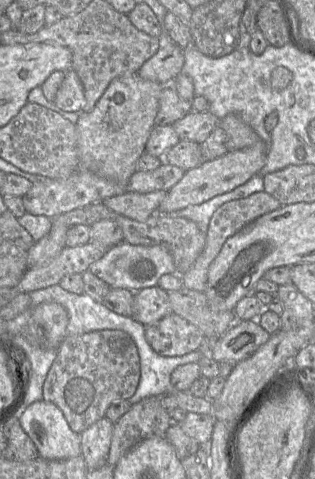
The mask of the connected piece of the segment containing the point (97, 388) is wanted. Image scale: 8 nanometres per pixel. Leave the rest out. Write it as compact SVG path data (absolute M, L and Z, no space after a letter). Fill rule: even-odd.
M99 330L66 337L43 384L43 400L56 405L63 413L69 427L81 434L92 424L105 417L107 408L118 400L131 398L140 380L140 358L133 338L121 330Z

